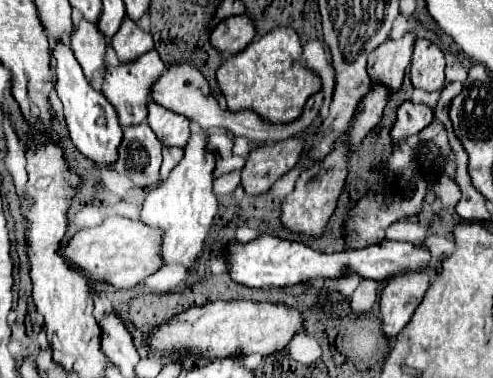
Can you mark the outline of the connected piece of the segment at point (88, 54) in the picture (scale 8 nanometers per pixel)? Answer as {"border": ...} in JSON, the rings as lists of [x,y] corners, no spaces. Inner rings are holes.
{"border":[[[81,19],[79,27],[71,35],[71,49],[75,53],[75,59],[79,61],[85,77],[91,81],[95,71],[105,69],[105,51],[107,51],[107,39],[97,29],[95,23],[89,23]]]}

